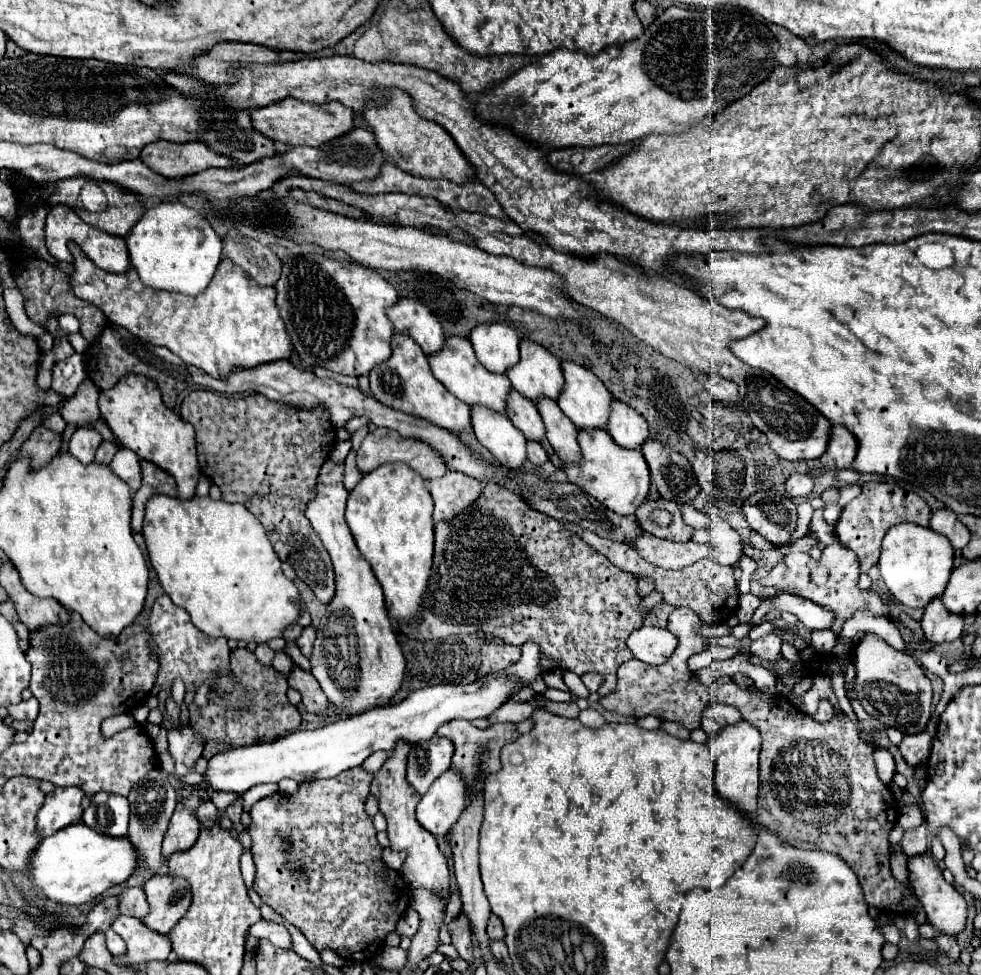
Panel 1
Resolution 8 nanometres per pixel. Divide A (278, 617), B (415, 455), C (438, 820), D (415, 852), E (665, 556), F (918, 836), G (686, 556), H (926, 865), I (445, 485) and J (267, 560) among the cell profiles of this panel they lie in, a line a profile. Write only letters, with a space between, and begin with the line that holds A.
A J
B
C
D
E G
F
H
I

